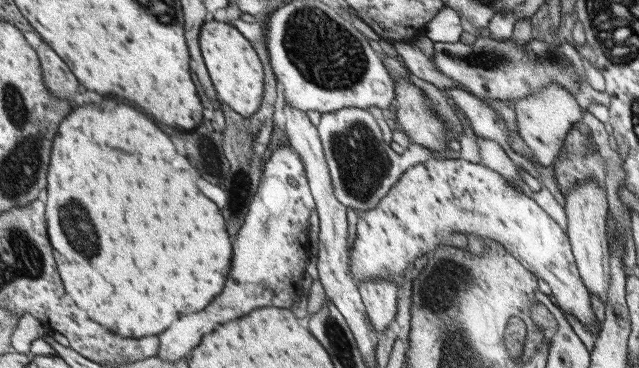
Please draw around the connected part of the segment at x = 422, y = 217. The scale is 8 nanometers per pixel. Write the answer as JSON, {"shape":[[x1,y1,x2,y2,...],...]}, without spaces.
{"shape":[[429,159,425,162,410,166,393,184,388,194,380,199,375,207,368,211,361,211,356,224,356,238,352,243,352,250,348,254,348,270,360,282,380,280,387,277,400,288,403,279,403,269,407,264,413,267,413,261,420,255,426,257,437,248,446,244,443,239,450,238,451,232,461,232,466,235,477,235,483,239,493,240,503,246,503,249,513,256,536,278,541,278,551,289,551,296,555,299,555,306,561,312,568,312,569,316,577,319,585,326,585,330,593,335,597,332,597,321,589,305,589,293,586,286,579,280,579,270,575,270,568,238,561,232,561,228,551,220,537,203,523,192,516,192,500,173,487,168,481,163,471,163,464,159]]}

